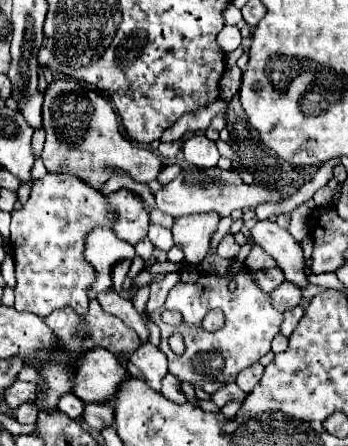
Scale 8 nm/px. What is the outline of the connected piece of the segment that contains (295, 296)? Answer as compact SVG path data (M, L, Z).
M282 282L272 294L272 302L276 306L276 310L280 312L286 312L290 308L294 308L296 304L300 304L302 300L302 290L298 286L292 286L292 282Z

